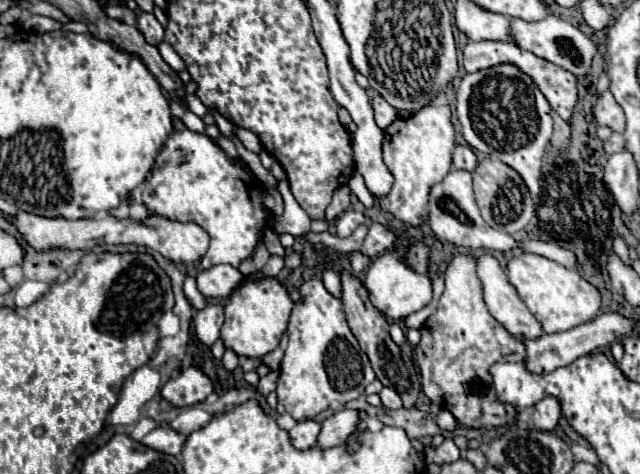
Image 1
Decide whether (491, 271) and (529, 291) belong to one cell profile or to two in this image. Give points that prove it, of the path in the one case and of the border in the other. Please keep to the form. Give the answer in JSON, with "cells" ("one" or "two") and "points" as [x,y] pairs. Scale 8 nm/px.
{"cells":"two","points":[[505,266],[512,286],[518,291],[520,298],[522,298],[528,310],[534,315],[534,318],[540,322],[543,333]]}

